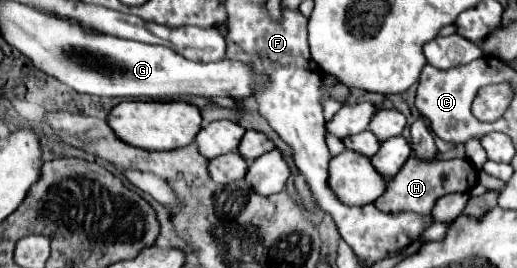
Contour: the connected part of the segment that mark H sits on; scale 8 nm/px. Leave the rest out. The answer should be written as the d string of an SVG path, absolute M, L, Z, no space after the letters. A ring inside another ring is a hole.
M415 155L401 167L401 171L389 181L387 191L373 203L377 209L385 213L397 211L415 211L421 215L429 215L435 201L449 193L465 193L477 185L477 171L467 159L451 159L451 161L431 161L423 163Z

